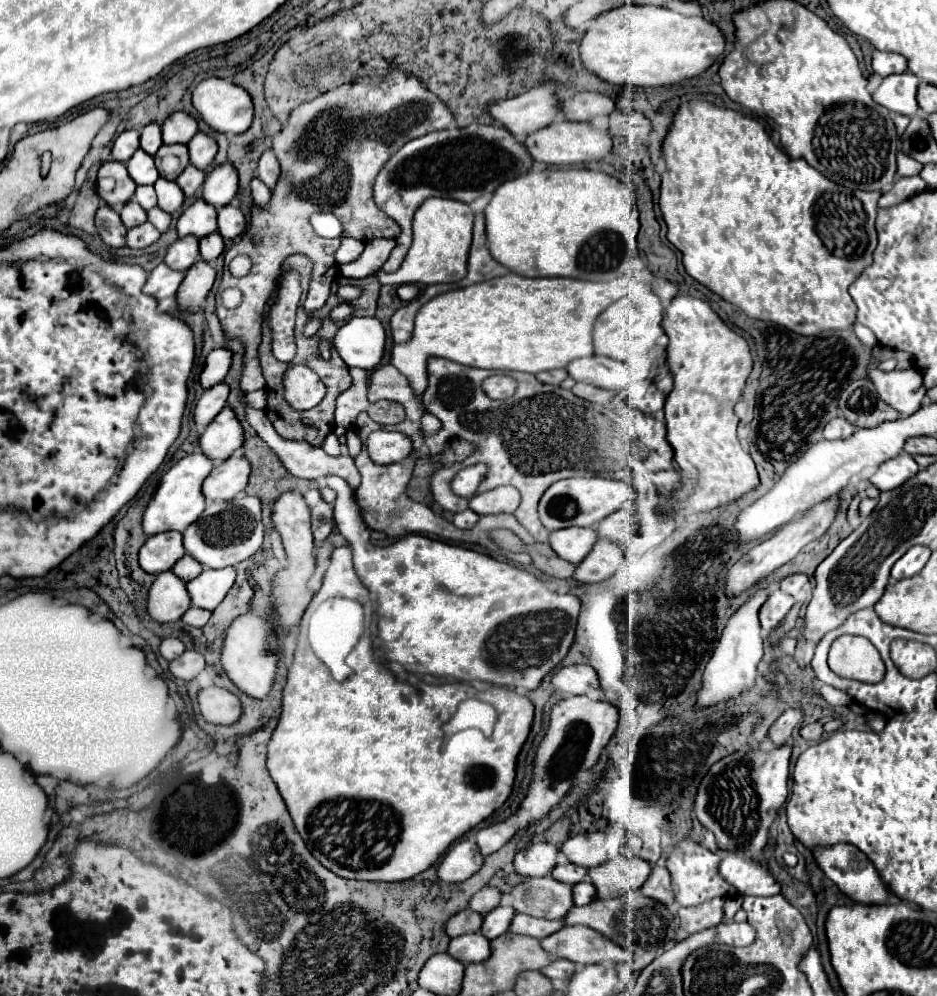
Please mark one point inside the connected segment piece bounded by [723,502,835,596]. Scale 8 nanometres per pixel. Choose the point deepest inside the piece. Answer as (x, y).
(761, 560)

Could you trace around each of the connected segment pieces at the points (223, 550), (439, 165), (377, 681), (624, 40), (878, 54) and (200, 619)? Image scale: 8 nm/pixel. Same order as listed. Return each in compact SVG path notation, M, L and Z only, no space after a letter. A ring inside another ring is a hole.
M241 494L229 502L211 502L201 518L183 532L183 546L197 562L209 568L235 566L253 556L263 542L261 502L259 498Z
M471 124L467 128L451 128L429 132L421 138L403 144L381 168L373 184L375 204L401 226L397 244L391 250L389 260L383 264L385 272L395 272L411 246L411 220L417 206L431 196L455 198L461 202L473 202L483 194L491 194L501 182L513 180L517 174L527 172L533 160L525 146L519 144L507 130L489 124Z
M339 546L333 550L331 564L323 578L323 586L313 596L311 604L321 604L323 600L333 596L357 600L365 610L365 632L361 634L357 646L351 652L353 674L343 682L333 680L325 664L315 656L309 646L307 624L299 628L293 664L287 672L287 686L283 690L281 718L269 740L267 770L277 784L277 790L293 818L297 832L305 840L309 852L327 870L347 880L403 882L427 870L449 848L451 842L455 842L479 822L489 818L509 798L515 780L517 756L529 736L535 708L527 696L519 696L515 690L507 690L501 686L493 686L489 690L493 704L491 706L487 702L469 698L477 694L469 684L419 684L415 694L415 688L411 684L397 682L389 670L385 670L373 660L373 648L369 638L373 606L369 590L361 584L353 570L349 546ZM495 720L497 728L493 730ZM465 728L477 728L489 738L481 738L481 742L475 742L477 746L471 746L465 754L465 766L455 768L453 764L457 764L457 760L447 758L441 748L445 740ZM327 818L331 820L329 828L325 828ZM377 828L387 830L385 836L389 842L393 842L393 852L387 856L385 862L377 862L371 854Z
M623 4L591 20L579 42L579 60L585 70L617 86L661 86L701 74L723 48L725 38L719 28L701 16L683 16L659 6Z
M873 50L873 54L871 54L871 68L873 68L875 74L885 78L887 74L899 74L901 70L907 70L907 62L905 62L905 58L901 54Z
M191 606L191 608L181 616L181 620L183 620L185 624L193 626L193 628L201 628L201 626L205 626L205 624L207 624L209 616L211 616L211 612L209 612L209 610L203 610L203 608Z

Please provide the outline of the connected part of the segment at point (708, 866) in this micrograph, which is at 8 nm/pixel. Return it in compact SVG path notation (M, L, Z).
M681 840L675 844L669 860L667 870L671 872L671 878L675 876L675 904L677 906L697 906L707 900L713 900L715 896L735 896L735 888L729 886L717 872L717 864L721 862L721 852L709 852L701 844L693 840Z

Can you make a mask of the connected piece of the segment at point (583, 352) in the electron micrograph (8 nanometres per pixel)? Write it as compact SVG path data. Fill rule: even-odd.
M509 272L505 276L487 280L483 284L473 284L467 288L443 292L419 308L415 316L413 336L403 344L393 344L391 362L399 370L403 370L407 378L411 378L411 388L415 390L415 394L421 396L427 388L427 360L431 356L441 356L441 358L453 360L463 366L473 366L473 368L509 370L509 372L517 370L517 372L537 374L543 370L565 368L567 362L575 358L591 356L593 354L593 338L591 338L593 322L595 322L595 352L601 356L611 356L611 324L615 328L617 320L619 320L619 334L623 336L623 338L619 336L621 342L625 342L625 332L627 332L627 358L629 358L629 354L639 348L649 350L655 346L659 332L653 326L661 324L657 316L663 312L663 304L649 288L645 292L639 292L637 296L627 296L629 302L625 302L625 298L621 296L627 294L629 282L631 282L629 276L621 276L611 282L583 282L583 280L573 280L573 278L525 278L525 276L517 276Z

